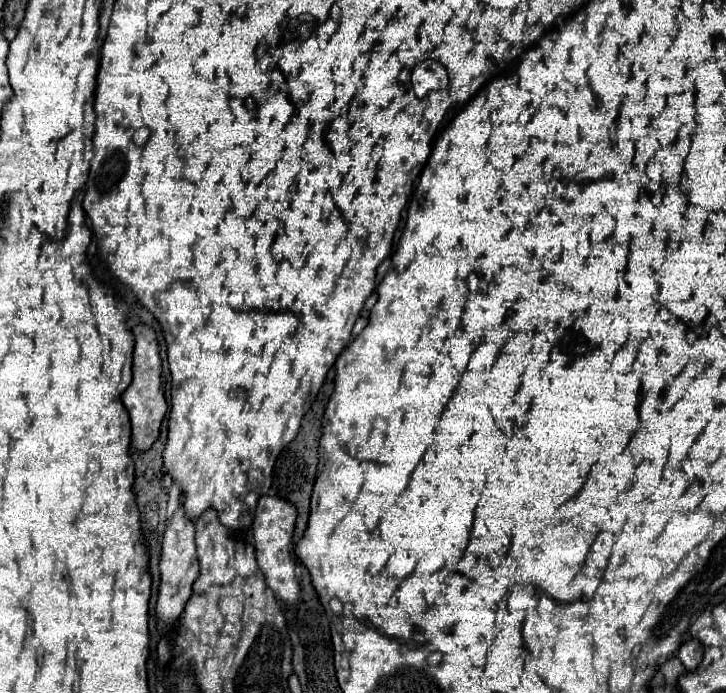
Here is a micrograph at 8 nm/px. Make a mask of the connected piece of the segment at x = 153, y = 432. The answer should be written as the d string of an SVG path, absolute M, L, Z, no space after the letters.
M137 325L133 329L135 351L133 351L133 381L123 391L121 403L125 405L131 419L131 447L137 451L147 451L159 435L161 421L167 413L167 401L161 391L161 357L155 331L147 325Z

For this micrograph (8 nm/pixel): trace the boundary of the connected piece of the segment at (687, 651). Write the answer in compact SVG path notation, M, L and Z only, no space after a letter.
M689 639L681 645L677 657L683 661L687 671L695 671L695 667L699 667L699 663L703 659L703 645L697 639Z

